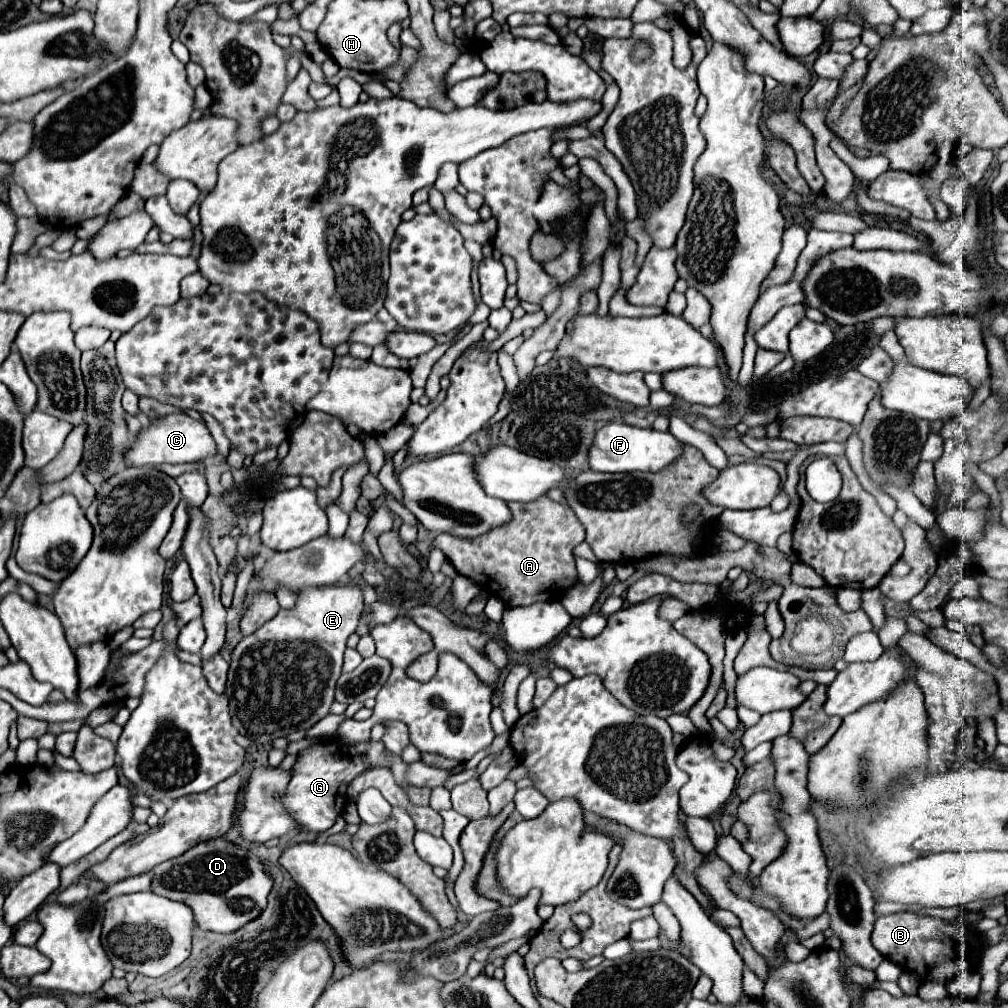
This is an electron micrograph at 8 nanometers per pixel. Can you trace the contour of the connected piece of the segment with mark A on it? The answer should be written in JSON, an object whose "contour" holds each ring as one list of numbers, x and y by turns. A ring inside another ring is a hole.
{"contour":[[539,497,529,503,507,503,511,509,511,521,495,527,479,537,473,539,461,539,449,533,441,533,435,537,433,545,439,547,447,559,453,563,453,567,465,575,477,581,483,589,489,589,495,597,499,597,507,607,519,607,519,605,531,605,535,601,561,601,561,597,577,583,577,571,575,571,575,559,573,559,573,547,579,545,585,539,585,529,579,523,579,519,573,515,573,511,567,505,555,503,547,497]]}

